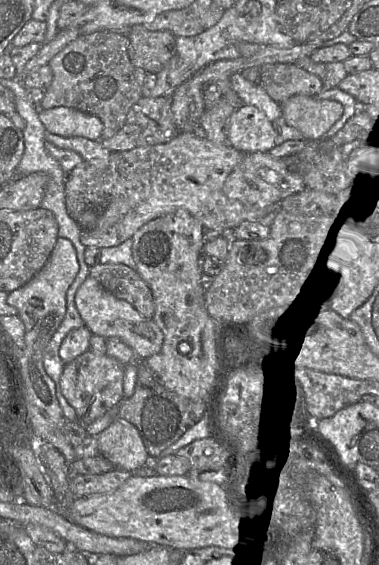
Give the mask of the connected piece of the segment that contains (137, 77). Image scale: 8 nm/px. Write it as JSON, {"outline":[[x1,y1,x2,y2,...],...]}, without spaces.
{"outline":[[97,31,80,35,65,46,48,63,53,69,53,80,41,101,45,110,54,107,70,107,98,117,103,123,100,141,113,137,125,124,127,113,142,97,142,87,147,73,135,67,128,56,129,37,112,31]]}

